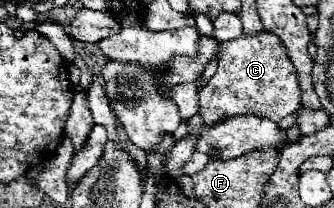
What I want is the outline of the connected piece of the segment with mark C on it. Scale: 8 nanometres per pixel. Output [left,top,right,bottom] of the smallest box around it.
[199,32,301,128]

